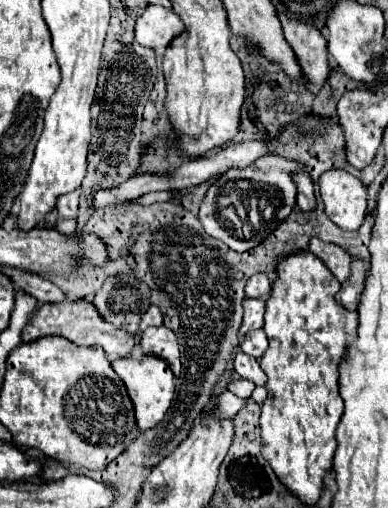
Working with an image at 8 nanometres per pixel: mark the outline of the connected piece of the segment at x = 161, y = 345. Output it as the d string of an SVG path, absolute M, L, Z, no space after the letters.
M157 326L157 328L147 328L141 336L141 346L145 354L153 354L163 358L169 368L173 370L175 376L181 372L181 362L179 362L179 342L167 326Z

